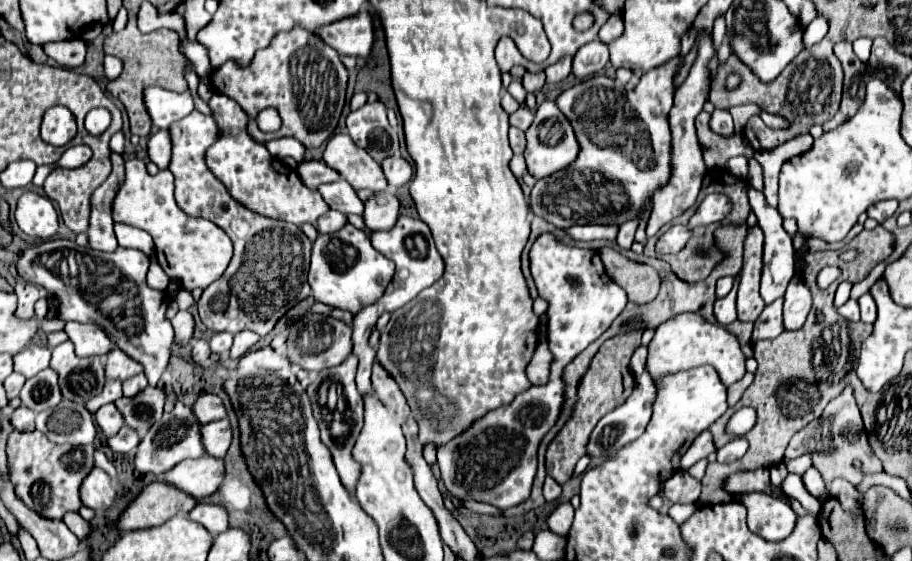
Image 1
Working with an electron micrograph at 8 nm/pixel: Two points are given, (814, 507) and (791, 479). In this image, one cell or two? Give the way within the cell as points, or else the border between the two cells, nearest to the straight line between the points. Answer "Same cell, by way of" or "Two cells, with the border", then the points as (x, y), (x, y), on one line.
Same cell, by way of (800, 493)

